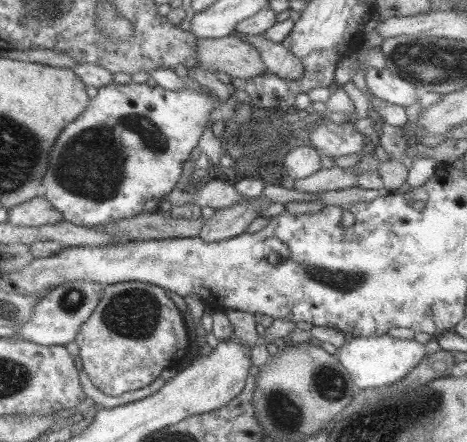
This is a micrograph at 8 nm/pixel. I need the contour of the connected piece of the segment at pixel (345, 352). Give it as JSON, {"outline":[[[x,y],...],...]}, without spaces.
{"outline":[[[386,334],[370,337],[348,338],[338,348],[337,359],[350,376],[355,390],[366,387],[380,387],[386,383],[396,383],[406,372],[424,357],[423,344],[415,338],[391,338]]]}

